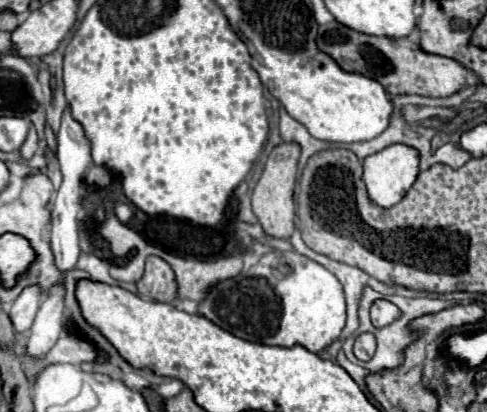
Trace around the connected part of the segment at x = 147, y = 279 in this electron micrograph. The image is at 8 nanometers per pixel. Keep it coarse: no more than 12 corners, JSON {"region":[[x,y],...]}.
{"region":[[158,256],[146,258],[138,294],[172,302],[178,296],[174,270]]}

